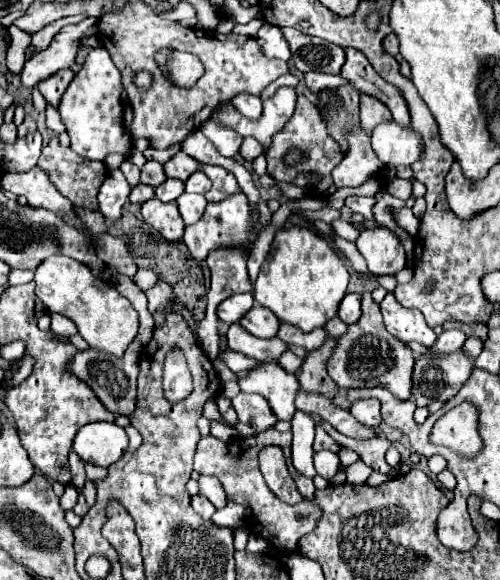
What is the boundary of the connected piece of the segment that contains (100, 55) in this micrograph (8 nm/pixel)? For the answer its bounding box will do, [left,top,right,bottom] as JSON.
[58,47,132,161]

